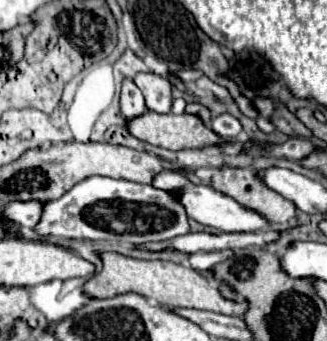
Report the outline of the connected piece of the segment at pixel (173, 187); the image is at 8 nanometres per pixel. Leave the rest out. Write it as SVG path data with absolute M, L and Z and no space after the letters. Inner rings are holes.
M162 171L154 177L152 187L162 189L170 195L176 197L176 201L184 207L186 215L202 225L210 225L216 227L220 231L226 233L234 233L234 231L260 231L260 229L268 229L270 223L262 221L262 217L258 217L258 213L250 213L250 209L242 209L242 205L238 205L232 197L226 197L214 189L210 189L208 185L198 185L192 183L190 179L186 179L184 175L176 173L176 171Z

